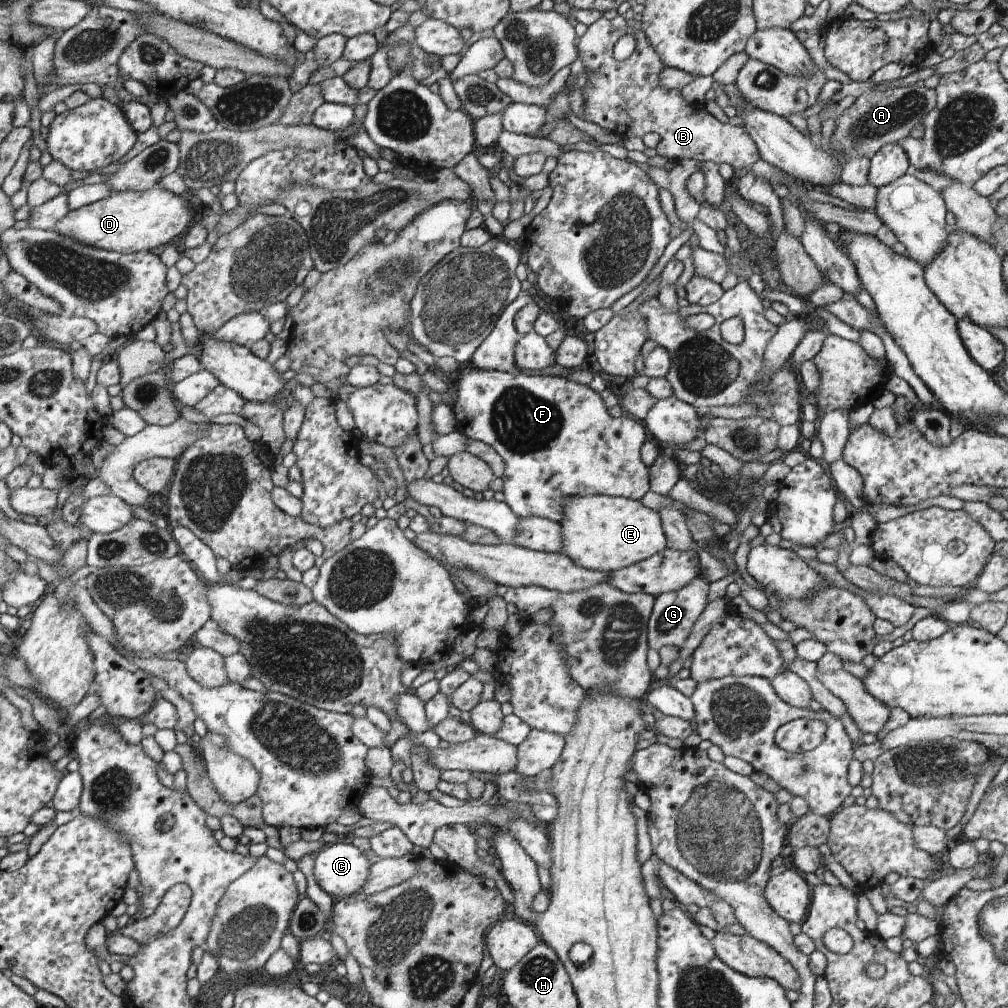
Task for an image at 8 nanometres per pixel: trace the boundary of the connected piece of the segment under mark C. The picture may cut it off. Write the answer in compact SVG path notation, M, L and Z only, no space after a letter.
M348 840L317 854L313 873L320 888L338 901L356 896L365 888L371 866L368 856Z

